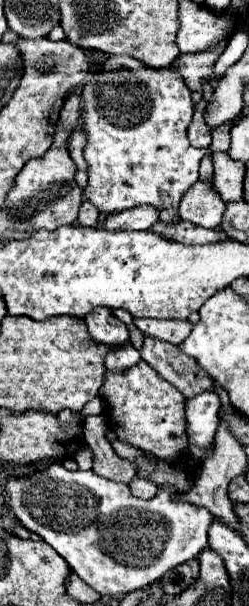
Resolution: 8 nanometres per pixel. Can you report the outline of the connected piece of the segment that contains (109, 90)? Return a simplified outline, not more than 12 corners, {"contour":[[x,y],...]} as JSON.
{"contour":[[109,57],[81,89],[85,197],[179,221],[205,149],[177,69]]}

